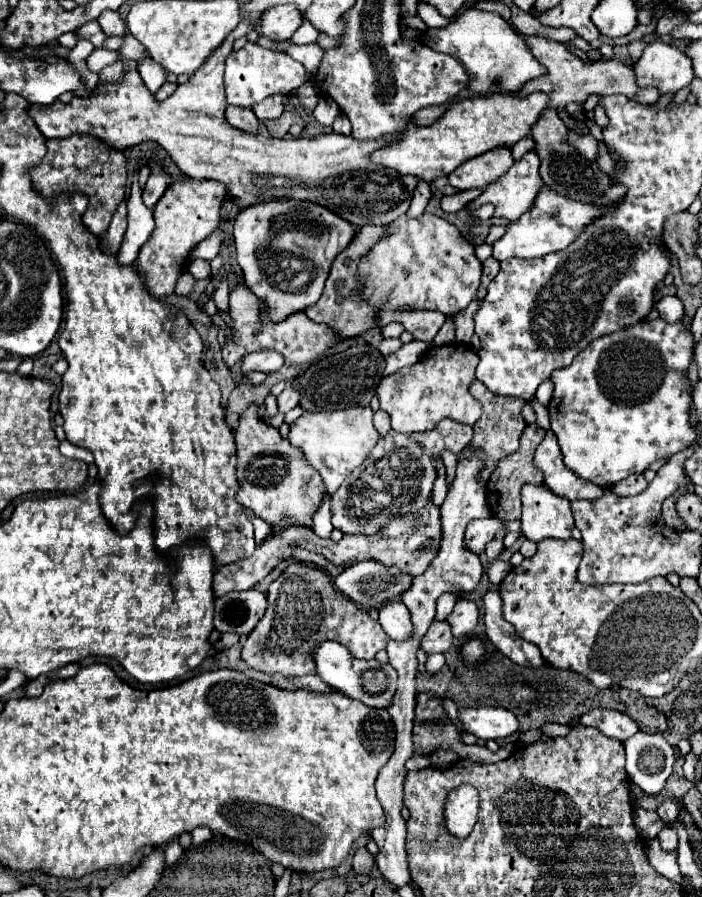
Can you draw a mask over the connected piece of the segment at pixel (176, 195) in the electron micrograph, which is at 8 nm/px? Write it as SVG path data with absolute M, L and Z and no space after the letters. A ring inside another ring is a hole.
M186 176L176 178L164 196L158 200L154 208L156 228L150 234L148 242L140 248L136 258L138 272L144 278L146 288L156 296L164 298L170 296L176 288L178 278L186 270L186 260L190 252L218 228L218 208L226 200L226 186L216 180L192 180Z

